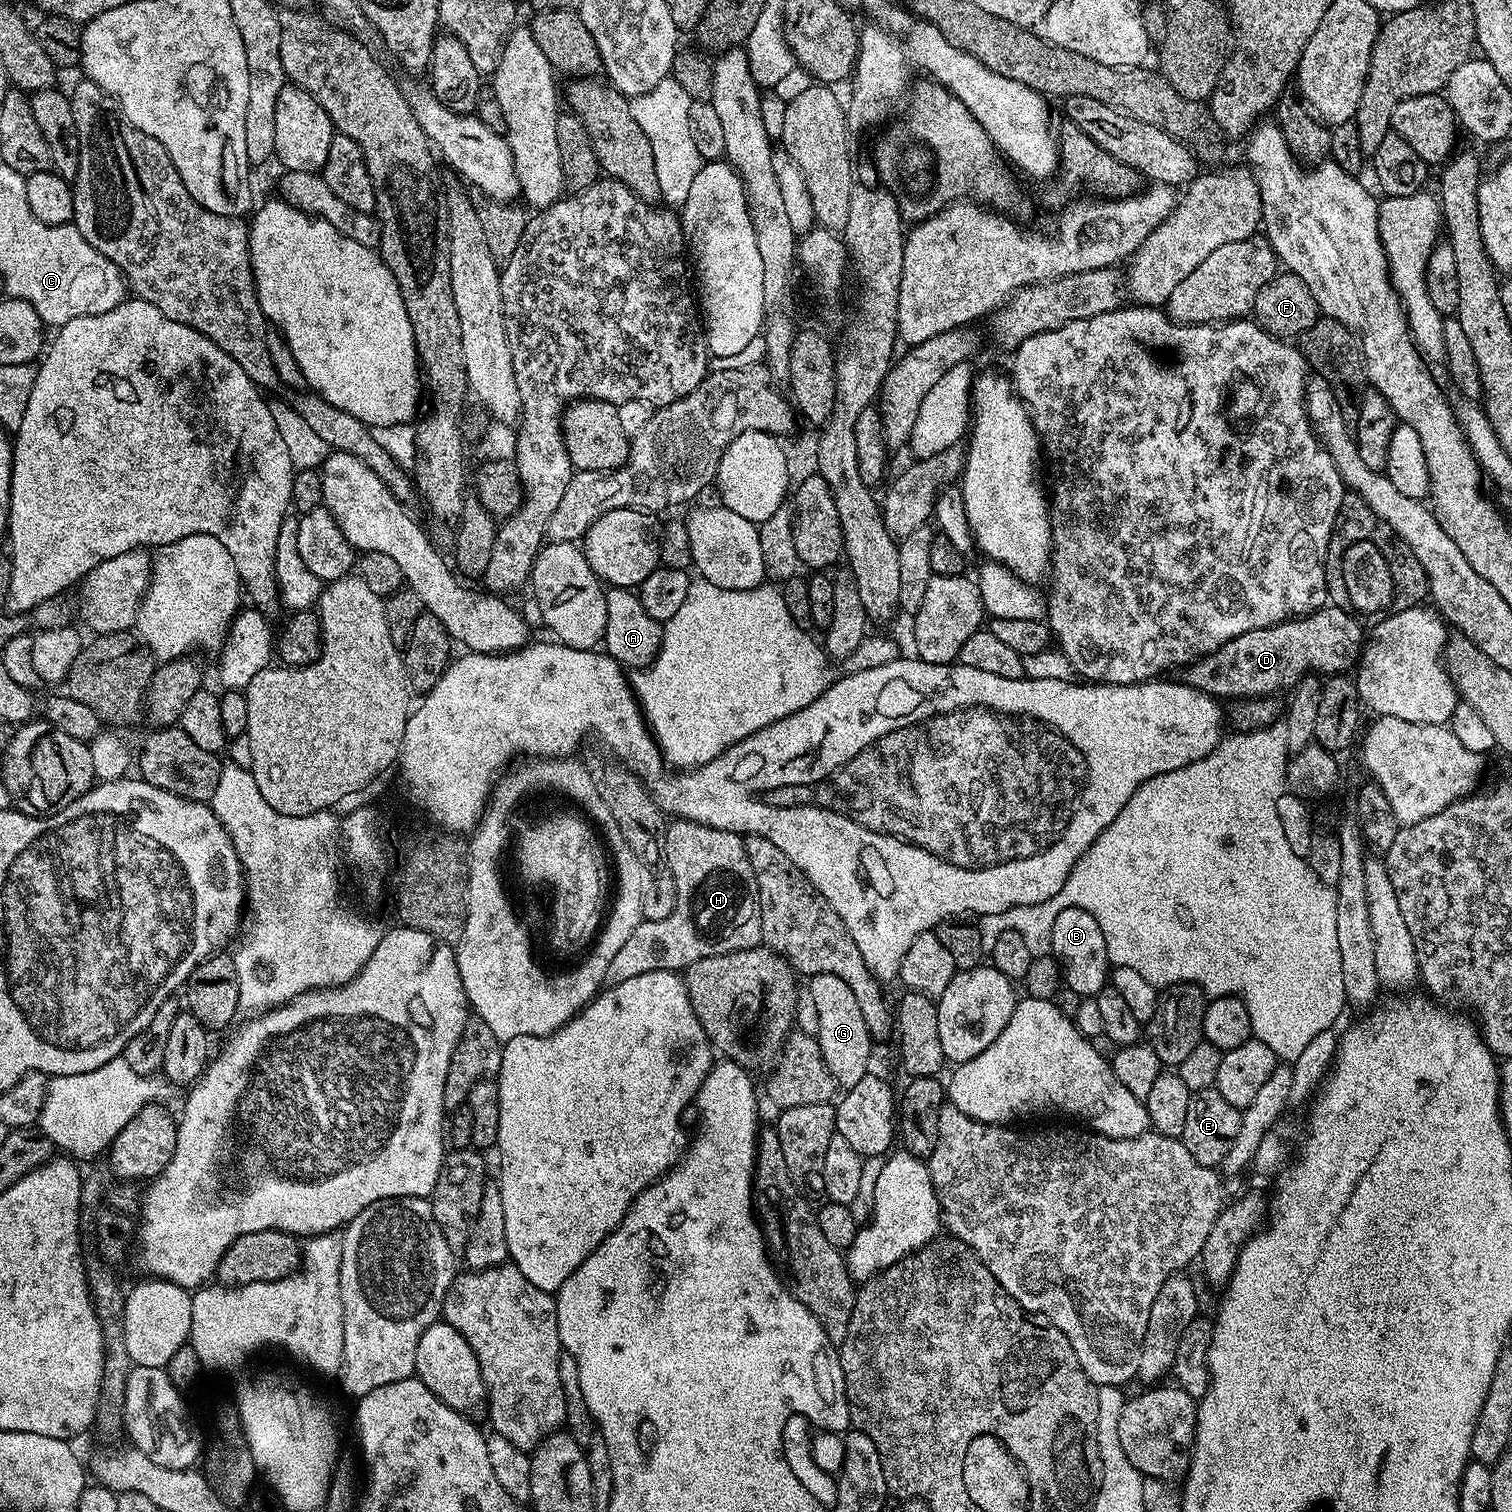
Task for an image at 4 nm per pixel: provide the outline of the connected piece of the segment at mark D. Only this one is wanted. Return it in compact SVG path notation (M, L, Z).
M1326 606L1314 613L1304 617L1290 618L1280 624L1258 630L1246 631L1238 638L1224 643L1218 650L1204 656L1187 667L1185 683L1194 689L1200 689L1209 696L1217 699L1261 699L1278 694L1276 692L1296 687L1301 680L1305 679L1311 672L1318 670L1324 676L1341 675L1351 671L1359 661L1363 647L1366 642L1366 632L1362 630L1361 621L1350 613L1335 606Z

